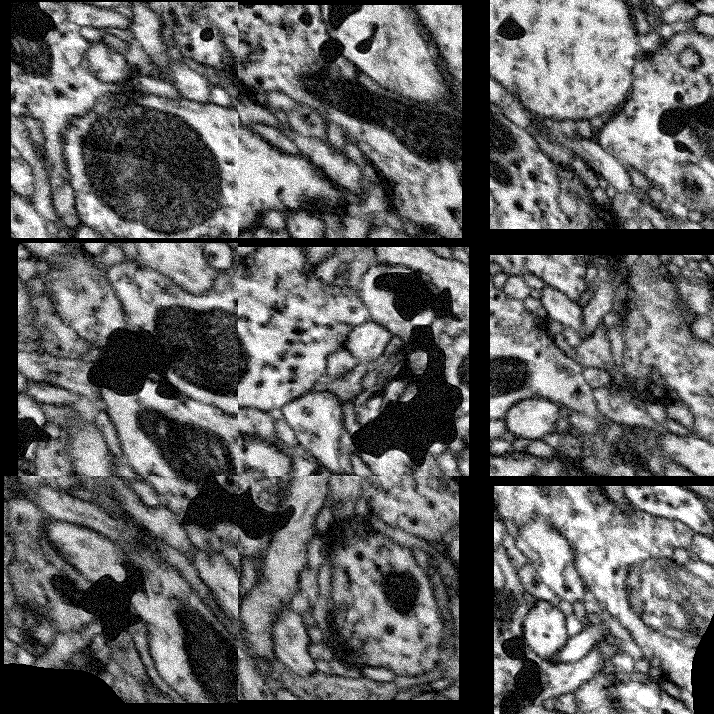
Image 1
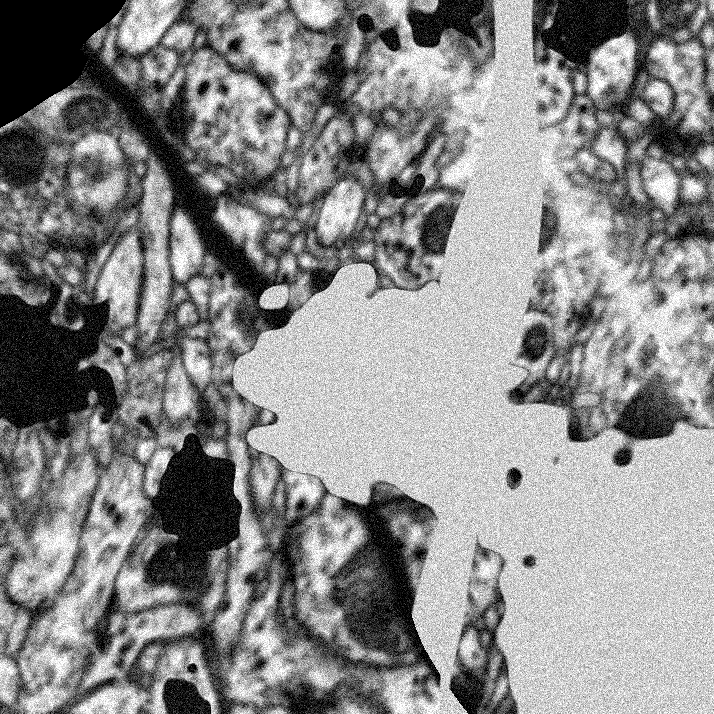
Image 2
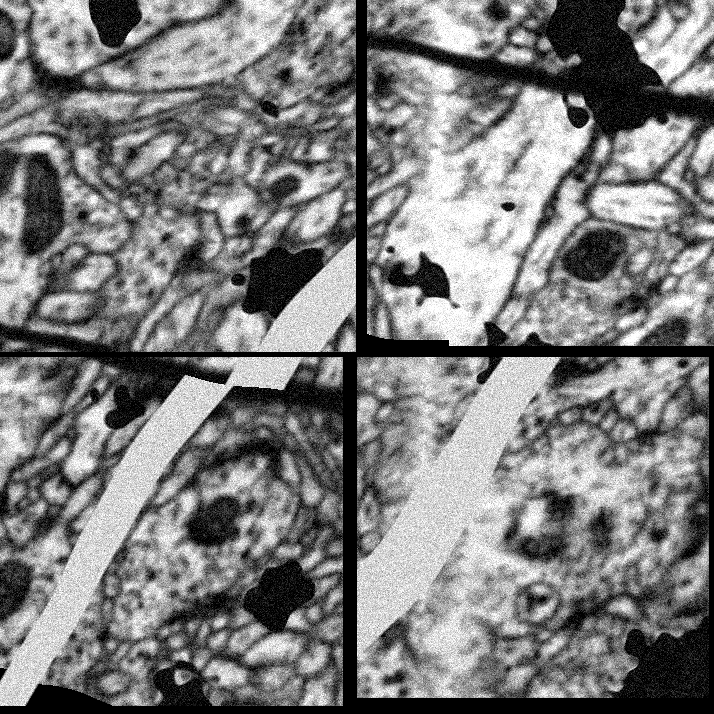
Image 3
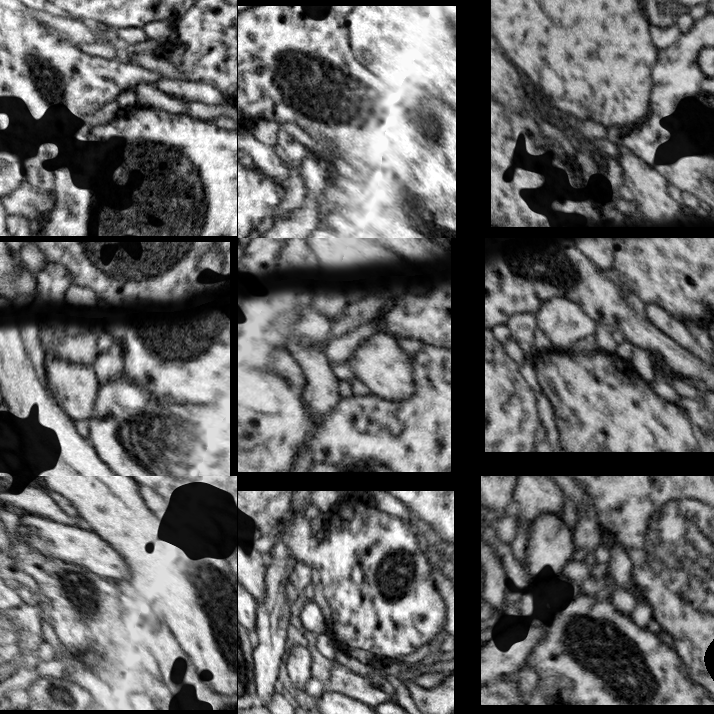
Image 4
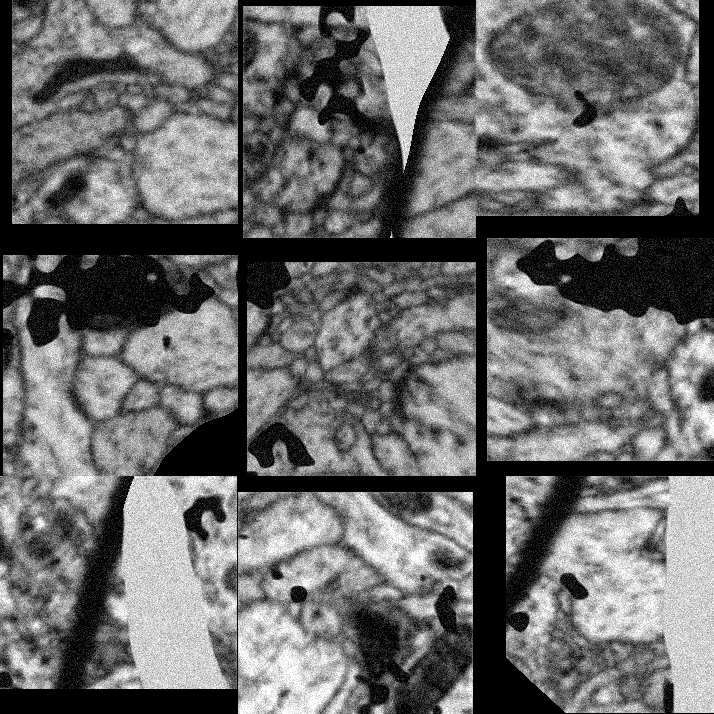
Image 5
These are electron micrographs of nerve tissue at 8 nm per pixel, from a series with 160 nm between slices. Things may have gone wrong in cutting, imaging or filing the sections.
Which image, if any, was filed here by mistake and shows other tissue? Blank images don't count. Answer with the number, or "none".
5

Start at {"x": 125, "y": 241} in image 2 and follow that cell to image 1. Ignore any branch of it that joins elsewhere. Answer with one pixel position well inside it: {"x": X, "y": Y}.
{"x": 96, "y": 558}

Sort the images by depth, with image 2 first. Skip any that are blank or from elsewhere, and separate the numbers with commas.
2, 1, 4, 3

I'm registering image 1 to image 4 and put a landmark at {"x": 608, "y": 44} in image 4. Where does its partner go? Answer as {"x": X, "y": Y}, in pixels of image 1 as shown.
{"x": 587, "y": 51}

